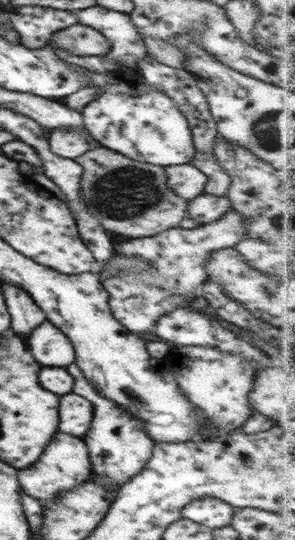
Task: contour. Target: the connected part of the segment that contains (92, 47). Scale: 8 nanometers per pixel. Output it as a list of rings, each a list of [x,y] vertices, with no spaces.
[[[69,26],[52,34],[49,43],[53,48],[71,52],[73,56],[103,56],[110,51],[110,44],[97,32],[87,26]]]

